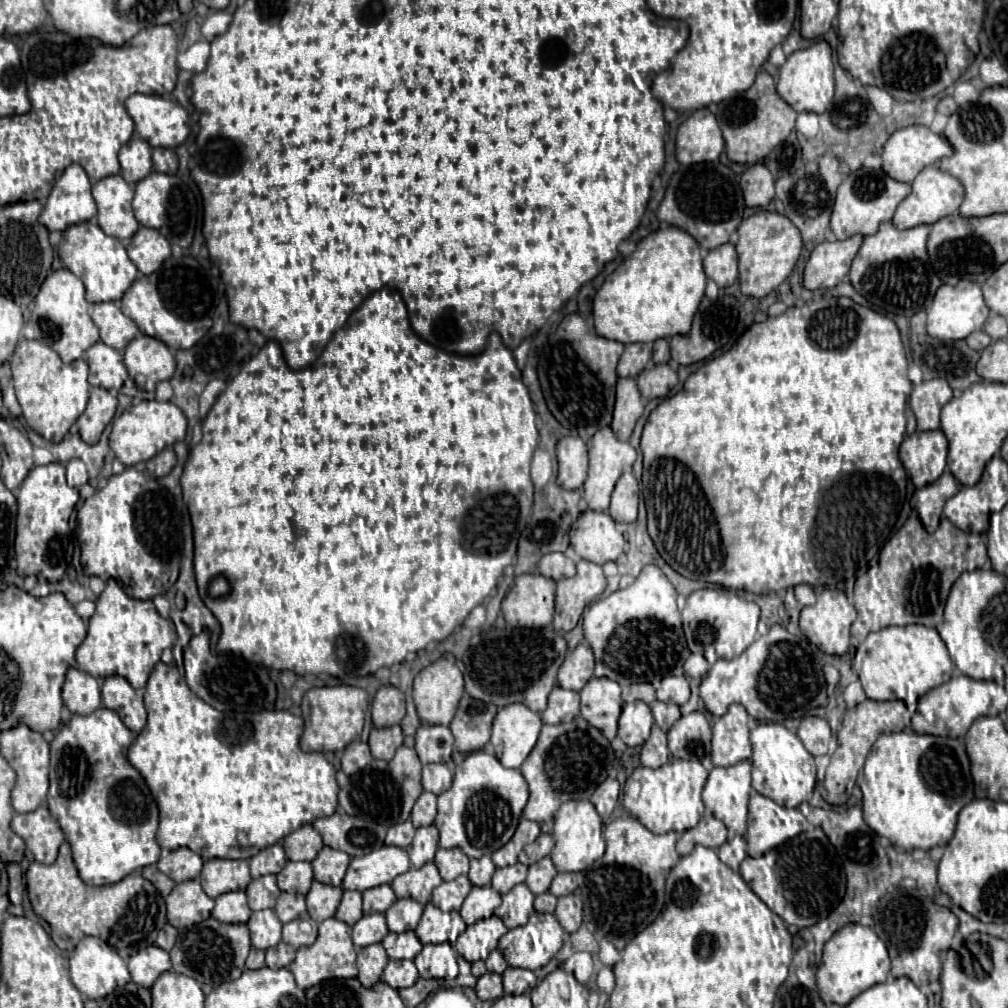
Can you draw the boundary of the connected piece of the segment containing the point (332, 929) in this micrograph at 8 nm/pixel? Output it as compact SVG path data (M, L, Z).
M326 918L318 928L318 938L312 946L304 946L296 950L294 962L288 966L288 970L294 974L296 984L302 990L308 990L310 986L316 986L322 980L328 978L356 978L356 950L350 938L352 928L336 918Z

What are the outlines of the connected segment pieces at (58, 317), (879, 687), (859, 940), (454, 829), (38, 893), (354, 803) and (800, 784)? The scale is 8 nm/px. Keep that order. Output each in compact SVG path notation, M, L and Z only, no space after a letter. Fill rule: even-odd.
M60 268L48 274L44 284L40 286L30 316L30 326L36 332L36 340L56 350L66 364L82 358L84 352L100 340L98 328L90 318L90 304L84 298L84 284L68 268Z
M888 626L868 634L864 640L866 658L858 672L864 692L872 700L902 700L908 710L916 710L916 700L928 690L948 682L952 676L952 660L948 660L946 644L936 628L926 626Z
M846 924L824 944L824 958L816 971L816 985L820 998L826 1004L830 1002L846 1006L852 998L856 998L870 986L892 980L896 980L896 976L892 976L892 958L888 958L884 942L876 936L872 928L862 924Z
M484 750L472 752L456 766L450 790L438 796L436 828L440 830L440 848L460 848L468 858L490 856L502 848L520 822L528 802L528 784L520 770L504 768L496 756Z
M68 842L60 846L60 854L54 864L30 864L26 872L26 886L34 912L50 924L50 936L60 950L72 952L84 936L96 936L122 958L128 958L154 944L160 928L166 924L164 898L154 884L142 876L140 870L128 874L116 884L98 888L88 886L78 878Z
M400 746L390 762L374 760L360 772L352 774L350 782L338 792L338 804L342 806L344 812L374 820L382 826L394 826L398 822L406 822L410 818L410 810L416 798L422 794L420 770L422 766L416 756L416 750Z
M758 724L750 732L752 754L752 788L762 796L774 800L780 806L796 808L804 800L810 800L816 784L814 756L804 748L800 738L782 724Z

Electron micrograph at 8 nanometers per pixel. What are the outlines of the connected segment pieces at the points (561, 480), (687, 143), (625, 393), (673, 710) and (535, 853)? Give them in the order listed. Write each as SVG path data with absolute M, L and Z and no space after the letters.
M564 436L558 440L558 484L576 490L584 484L588 472L586 444L580 436Z
M708 108L696 110L684 120L676 134L676 160L684 166L714 162L724 150L724 138L714 114Z
M618 378L616 384L616 406L614 406L614 420L612 430L616 432L618 440L628 440L636 420L642 416L644 404L636 386L634 378Z
M658 700L652 702L650 710L652 710L652 716L654 716L654 724L664 732L668 732L668 728L682 716L680 706L664 704L664 702L658 702Z
M540 834L540 836L536 838L536 842L532 842L532 844L528 844L528 846L524 848L524 852L528 854L530 862L536 862L536 860L548 856L550 850L552 850L552 846L554 846L554 838L552 838L550 834Z

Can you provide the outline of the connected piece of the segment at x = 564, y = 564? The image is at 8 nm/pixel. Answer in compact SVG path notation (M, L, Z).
M550 552L538 562L538 572L550 580L562 580L576 574L576 566L562 552Z

